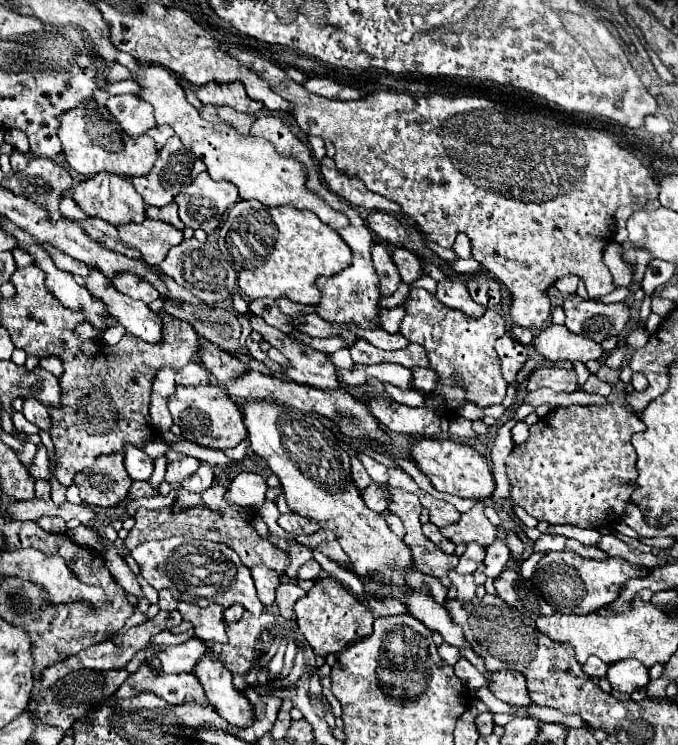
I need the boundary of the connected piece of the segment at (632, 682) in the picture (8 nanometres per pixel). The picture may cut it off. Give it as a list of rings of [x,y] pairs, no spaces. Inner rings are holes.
[[[623,660],[609,666],[609,684],[613,690],[631,694],[649,684],[649,670],[643,670],[635,660]]]

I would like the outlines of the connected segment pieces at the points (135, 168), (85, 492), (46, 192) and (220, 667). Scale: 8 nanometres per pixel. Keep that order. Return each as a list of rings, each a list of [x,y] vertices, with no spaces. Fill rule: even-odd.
[[[79,106],[75,110],[69,110],[63,114],[61,128],[59,128],[59,138],[63,144],[65,160],[67,164],[83,174],[83,176],[95,176],[103,170],[119,174],[123,178],[133,178],[133,176],[143,176],[149,174],[155,160],[157,160],[157,148],[155,142],[143,134],[143,136],[127,136],[121,126],[113,120],[109,110],[105,106]]]
[[[115,452],[99,456],[89,470],[75,476],[75,484],[81,490],[83,502],[111,506],[127,498],[133,480],[121,464],[121,452]]]
[[[31,158],[25,170],[11,172],[7,178],[7,188],[11,188],[13,194],[31,198],[35,204],[41,204],[47,210],[51,222],[61,218],[59,198],[71,186],[71,172],[49,158]]]
[[[211,650],[197,662],[193,674],[199,678],[201,686],[205,688],[207,700],[215,706],[215,710],[233,726],[251,726],[253,710],[251,704],[239,690],[235,690],[231,682],[231,672],[225,668],[223,660],[215,656]]]

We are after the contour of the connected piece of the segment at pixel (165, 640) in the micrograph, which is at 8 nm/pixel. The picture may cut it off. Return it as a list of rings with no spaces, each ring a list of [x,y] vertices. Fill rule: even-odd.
[[[187,630],[185,634],[177,634],[177,636],[171,634],[171,632],[161,632],[161,634],[153,636],[151,642],[155,645],[167,644],[167,646],[171,646],[171,644],[181,644],[181,642],[185,642],[191,636],[193,636],[193,630]]]

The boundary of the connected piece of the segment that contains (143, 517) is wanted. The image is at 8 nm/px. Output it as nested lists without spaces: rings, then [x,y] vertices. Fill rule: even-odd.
[[[223,468],[217,482],[201,494],[205,506],[191,506],[181,514],[167,512],[167,508],[163,508],[163,510],[139,508],[137,524],[133,526],[129,538],[125,540],[127,550],[133,550],[135,546],[139,546],[147,540],[163,540],[163,538],[171,538],[171,536],[185,536],[185,538],[195,538],[195,540],[213,540],[213,542],[223,542],[229,548],[233,548],[245,566],[253,568],[257,564],[265,564],[271,570],[275,570],[279,576],[283,576],[289,562],[291,562],[289,554],[283,552],[281,548],[277,548],[275,544],[271,544],[269,540],[265,540],[263,536],[259,536],[259,532],[251,524],[251,516],[253,516],[251,510],[245,510],[245,508],[241,508],[225,498],[233,478],[235,478],[233,472]]]

